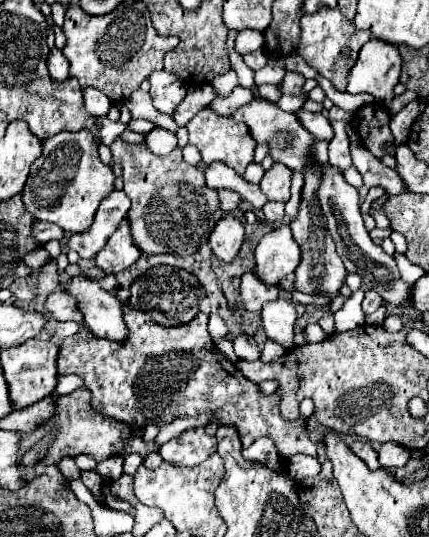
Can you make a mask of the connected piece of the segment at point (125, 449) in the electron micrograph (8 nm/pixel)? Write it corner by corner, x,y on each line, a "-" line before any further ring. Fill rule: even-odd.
77,389
77,391
73,391
71,395
59,397
59,399
57,399
57,413
55,413
55,417
53,417
51,423
43,425
41,429
37,429
37,431
33,431
33,433
19,433
20,448
18,457
22,457
37,441
41,441
47,433
55,431
53,445
49,447
49,453
45,455
45,459
41,461
41,464
29,470
19,466
19,472
26,482
30,482
41,475
45,471
46,465
57,465
63,457
77,457
77,455
81,455
81,453
87,453
87,455
95,457
97,461
103,461
103,459
109,459
109,457
113,457
113,455
127,457
127,455
131,455
131,453
139,453
139,455
143,455
143,459
145,459
149,453
159,451
159,447
161,447
159,443
155,443
155,441
145,443
145,441
143,441
143,429
127,427
127,423
123,423
123,421
115,421
115,419
107,419
105,415
99,415
99,413
91,407
89,399
91,399
91,393
89,393
87,389

